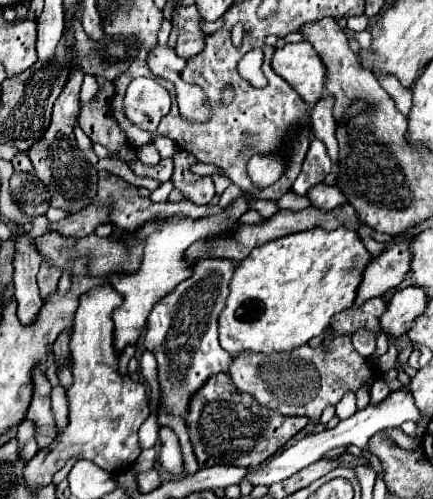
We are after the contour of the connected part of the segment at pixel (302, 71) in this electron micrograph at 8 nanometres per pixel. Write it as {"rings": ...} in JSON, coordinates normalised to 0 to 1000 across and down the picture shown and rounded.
{"rings":[[[707,82],[665,86],[651,98],[637,98],[628,114],[628,138],[674,170],[674,178],[711,206],[725,210],[748,182],[748,130]]]}

